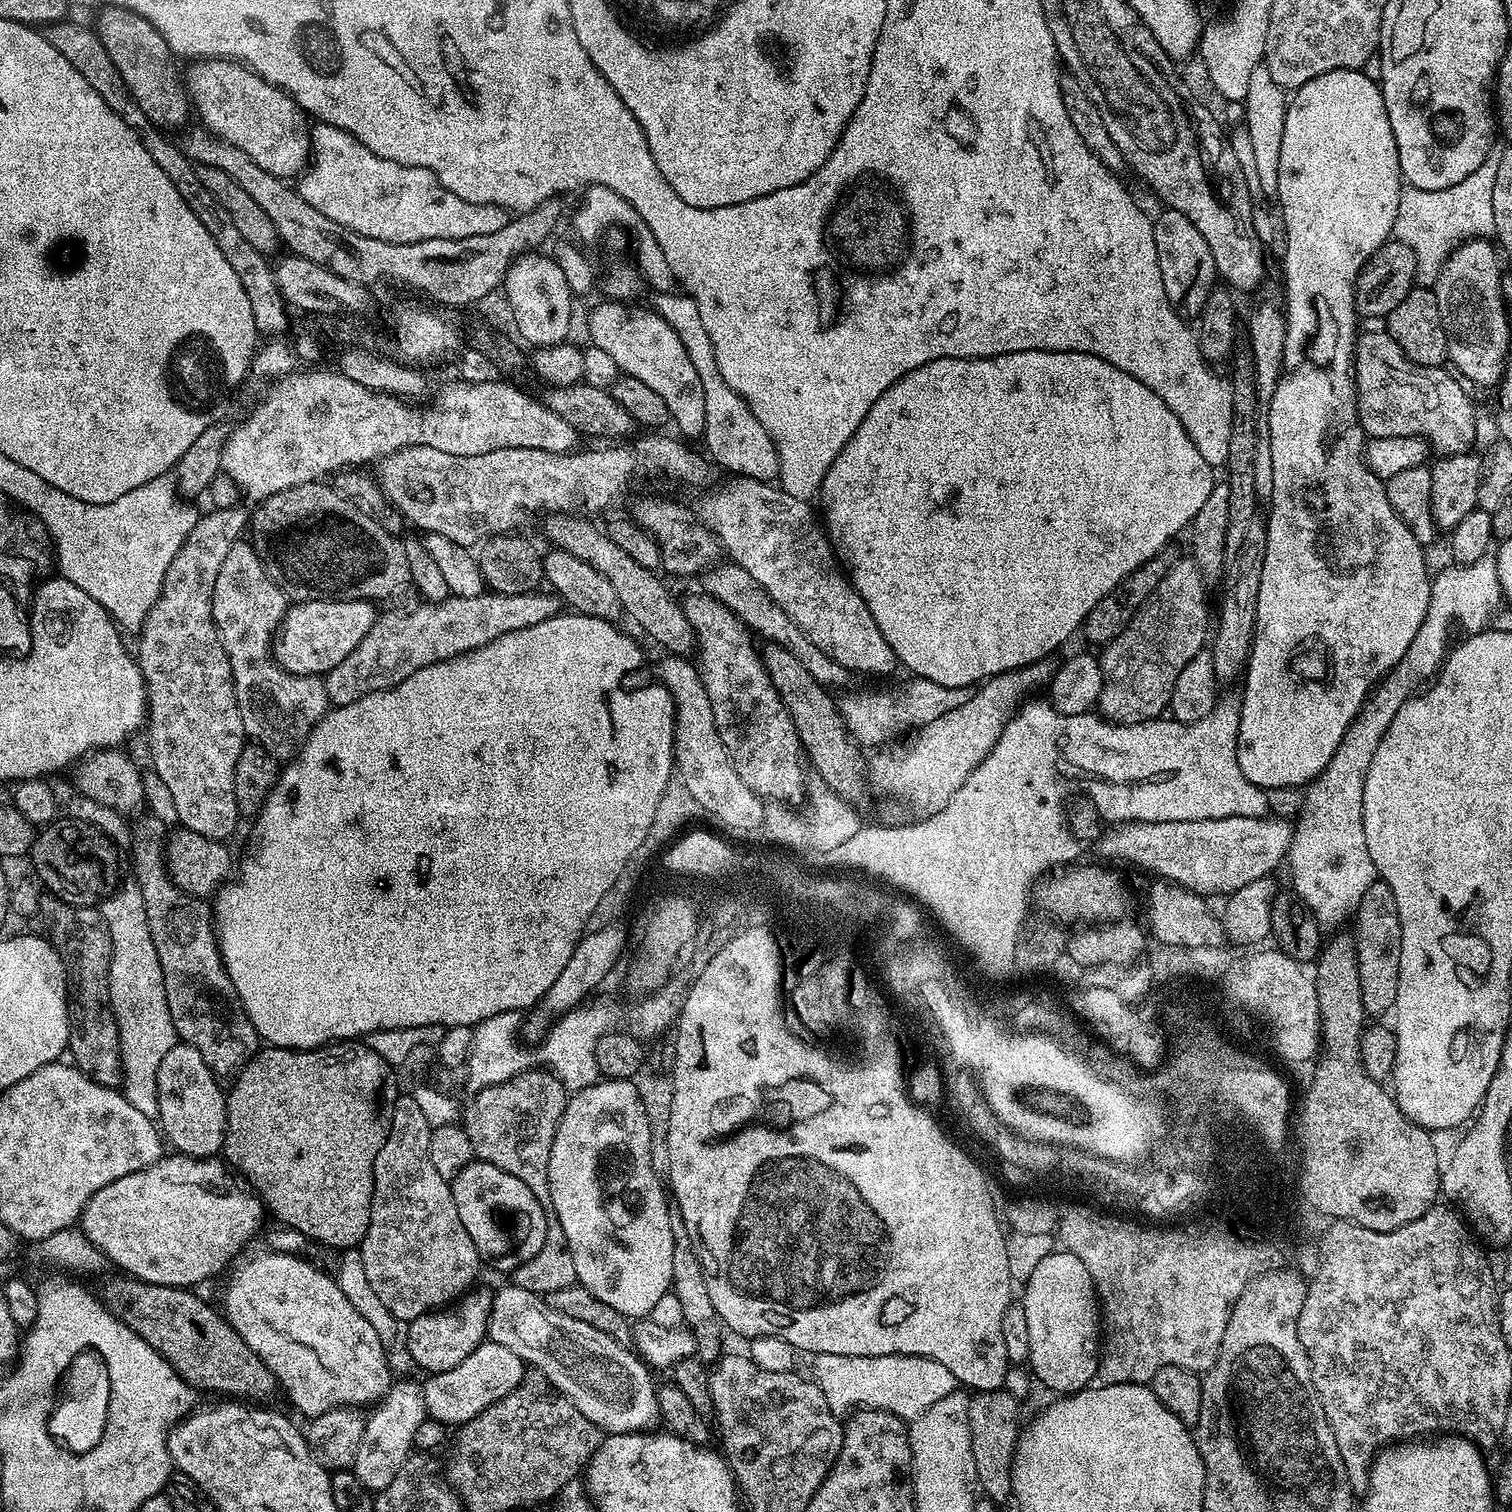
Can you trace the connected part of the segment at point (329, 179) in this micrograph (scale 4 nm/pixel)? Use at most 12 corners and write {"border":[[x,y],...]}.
{"border":[[311,129],[298,191],[395,244],[494,234],[505,209],[346,130]]}

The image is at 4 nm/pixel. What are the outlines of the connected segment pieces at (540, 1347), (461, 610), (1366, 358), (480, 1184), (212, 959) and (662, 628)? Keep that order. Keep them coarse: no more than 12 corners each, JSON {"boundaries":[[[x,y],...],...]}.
{"boundaries":[[[495,1289],[506,1346],[605,1433],[657,1423],[657,1381],[627,1343]],[[544,590],[377,615],[323,677],[358,702],[557,615]],[[1387,331],[1357,335],[1369,437],[1419,436],[1441,457],[1473,447],[1469,389],[1414,366]],[[473,1159],[458,1218],[508,1274],[543,1252],[550,1216],[526,1182]],[[129,827],[177,1037],[217,1077],[256,1055],[209,901],[167,872],[168,828]],[[543,517],[553,549],[594,566],[668,654],[694,648],[681,601],[595,519]]]}

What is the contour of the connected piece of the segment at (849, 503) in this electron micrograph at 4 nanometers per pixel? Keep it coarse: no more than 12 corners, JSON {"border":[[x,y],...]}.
{"border":[[1085,352],[940,358],[820,484],[921,680],[1049,659],[1216,483]]}

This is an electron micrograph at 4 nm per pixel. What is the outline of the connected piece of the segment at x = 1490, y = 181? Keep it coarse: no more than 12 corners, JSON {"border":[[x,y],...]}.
{"border":[[1493,146],[1446,190],[1401,187],[1395,239],[1435,285],[1464,241],[1495,233]]}

